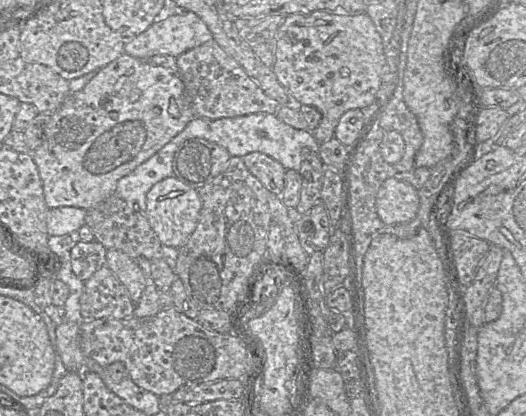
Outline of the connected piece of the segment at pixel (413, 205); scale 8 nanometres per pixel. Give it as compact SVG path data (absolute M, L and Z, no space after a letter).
M397 178L386 179L376 196L376 211L385 225L406 224L413 221L420 207L417 190Z

